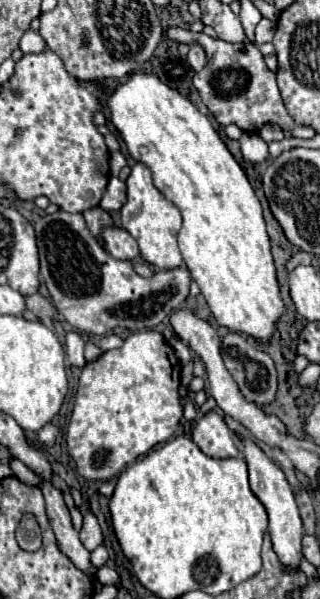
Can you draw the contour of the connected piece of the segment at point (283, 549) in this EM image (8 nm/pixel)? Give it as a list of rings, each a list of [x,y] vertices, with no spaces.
[[[237,434],[237,440],[241,444],[243,460],[247,462],[247,468],[249,468],[249,486],[251,486],[251,492],[259,498],[259,502],[265,506],[267,516],[269,516],[269,534],[271,534],[271,540],[273,540],[273,550],[275,550],[275,554],[281,558],[281,562],[287,568],[299,568],[299,560],[303,558],[301,556],[303,524],[301,524],[301,518],[299,518],[299,510],[297,510],[293,492],[291,492],[291,486],[289,486],[285,474],[281,472],[281,468],[275,466],[263,454],[263,450],[255,442],[245,440],[239,434]]]

